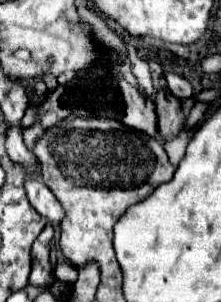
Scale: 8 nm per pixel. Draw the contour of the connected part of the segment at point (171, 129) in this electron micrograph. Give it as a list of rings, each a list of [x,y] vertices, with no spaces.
[[[149,61],[149,69],[155,75],[155,81],[153,81],[155,97],[153,97],[153,101],[157,107],[157,127],[165,139],[171,139],[171,137],[179,135],[179,131],[183,129],[185,113],[181,109],[181,101],[167,91],[161,65],[157,61]]]

